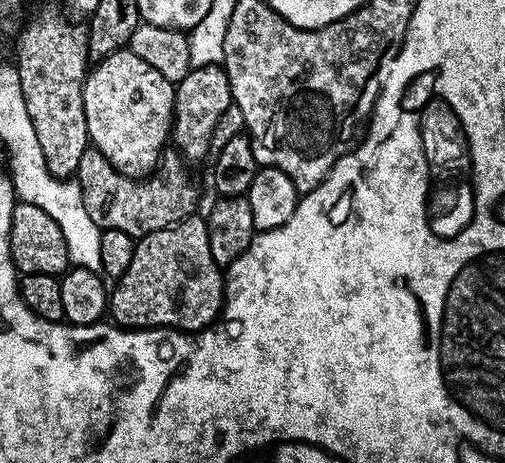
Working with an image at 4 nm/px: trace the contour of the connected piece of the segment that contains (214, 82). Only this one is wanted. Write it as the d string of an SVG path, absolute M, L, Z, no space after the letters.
M221 65L210 67L192 68L182 78L182 82L174 85L176 89L176 101L172 107L172 131L170 133L171 143L178 149L185 161L200 160L204 155L209 155L209 144L214 128L218 120L225 113L226 108L232 103L232 91L228 75L225 74Z

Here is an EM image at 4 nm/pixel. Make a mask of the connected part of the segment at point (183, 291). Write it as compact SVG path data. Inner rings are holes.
M193 214L170 228L163 228L136 240L136 249L130 258L130 266L120 279L115 281L110 292L110 316L119 327L129 330L166 328L179 330L185 334L195 334L196 326L192 326L192 322L198 320L194 320L192 314L202 314L206 306L214 304L212 298L216 298L218 307L223 309L224 272L210 250L207 219L200 217L199 220L198 217L199 215Z

